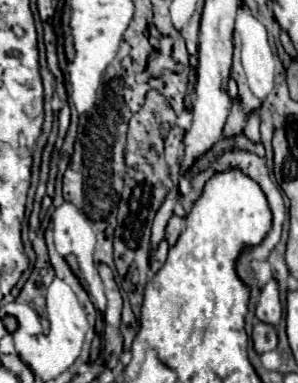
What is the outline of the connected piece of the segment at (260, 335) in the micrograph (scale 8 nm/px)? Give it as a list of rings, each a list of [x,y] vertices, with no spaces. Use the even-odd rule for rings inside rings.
[[[256,323],[254,331],[252,331],[252,341],[254,341],[254,349],[256,353],[266,353],[266,351],[274,351],[278,345],[278,333],[274,325],[268,323]]]

